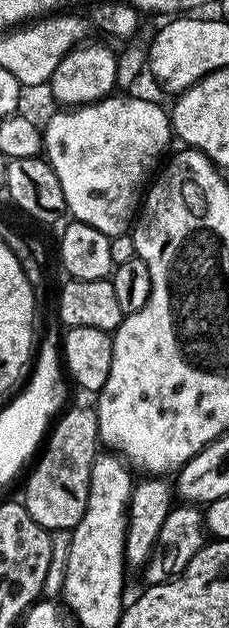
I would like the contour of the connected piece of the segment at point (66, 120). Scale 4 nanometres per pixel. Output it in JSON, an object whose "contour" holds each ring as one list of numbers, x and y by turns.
{"contour":[[114,94,86,106,59,111,43,125,43,153,60,180,67,211,75,221,86,223,110,237,127,233,141,209,147,186,161,163,160,158,173,139,167,109,132,94]]}

